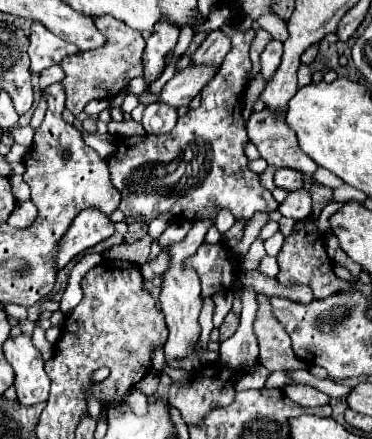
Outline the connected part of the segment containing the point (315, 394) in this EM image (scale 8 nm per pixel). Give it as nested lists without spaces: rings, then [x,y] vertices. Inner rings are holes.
[[[293,384],[293,386],[285,386],[283,388],[285,396],[291,398],[295,404],[301,404],[301,406],[323,406],[323,404],[329,404],[329,396],[315,390],[313,386],[305,386],[305,384]]]

